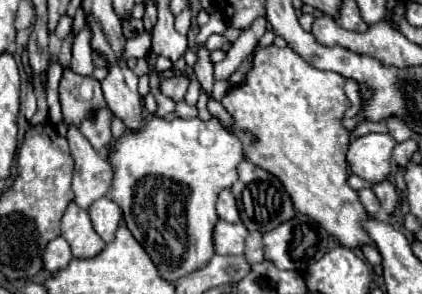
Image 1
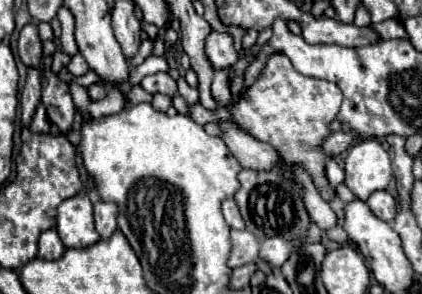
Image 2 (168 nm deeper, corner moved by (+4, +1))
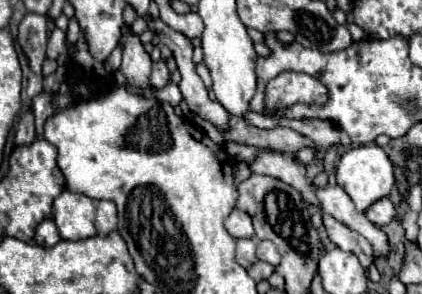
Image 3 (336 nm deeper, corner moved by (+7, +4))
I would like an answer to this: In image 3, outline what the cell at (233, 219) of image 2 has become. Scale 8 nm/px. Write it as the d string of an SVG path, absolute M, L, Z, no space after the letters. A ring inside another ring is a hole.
M232 209L232 213L226 217L224 221L226 231L238 239L238 237L254 237L254 229L252 229L252 219L246 211L240 209Z

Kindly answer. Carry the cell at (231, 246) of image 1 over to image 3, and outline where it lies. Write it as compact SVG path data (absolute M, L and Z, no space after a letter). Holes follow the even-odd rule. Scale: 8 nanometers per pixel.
M238 239L238 249L236 249L236 261L242 267L250 267L252 263L256 263L256 239Z

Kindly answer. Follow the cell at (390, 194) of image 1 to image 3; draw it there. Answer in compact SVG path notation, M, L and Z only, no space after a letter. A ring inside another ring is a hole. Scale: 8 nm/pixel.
M388 197L378 199L376 203L372 203L366 209L366 217L376 225L388 225L394 219L394 215L396 215L396 207L392 205L392 201Z

